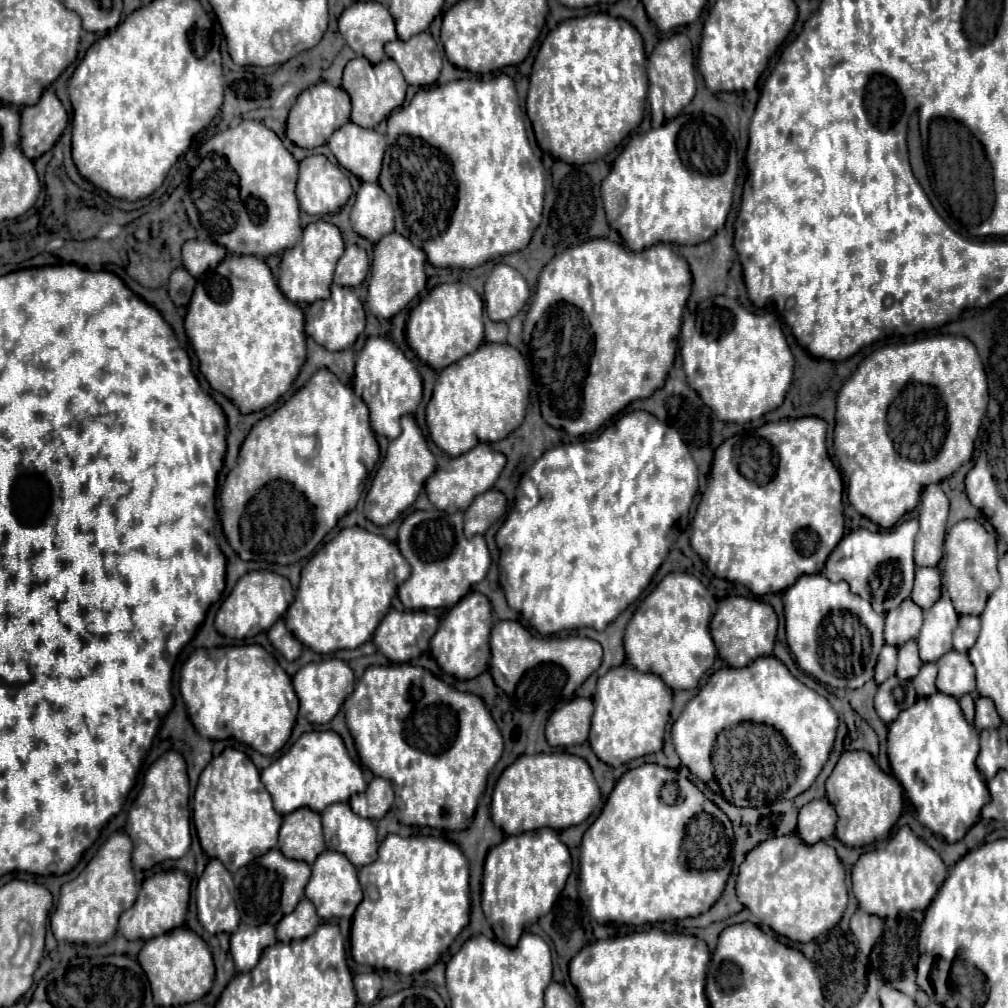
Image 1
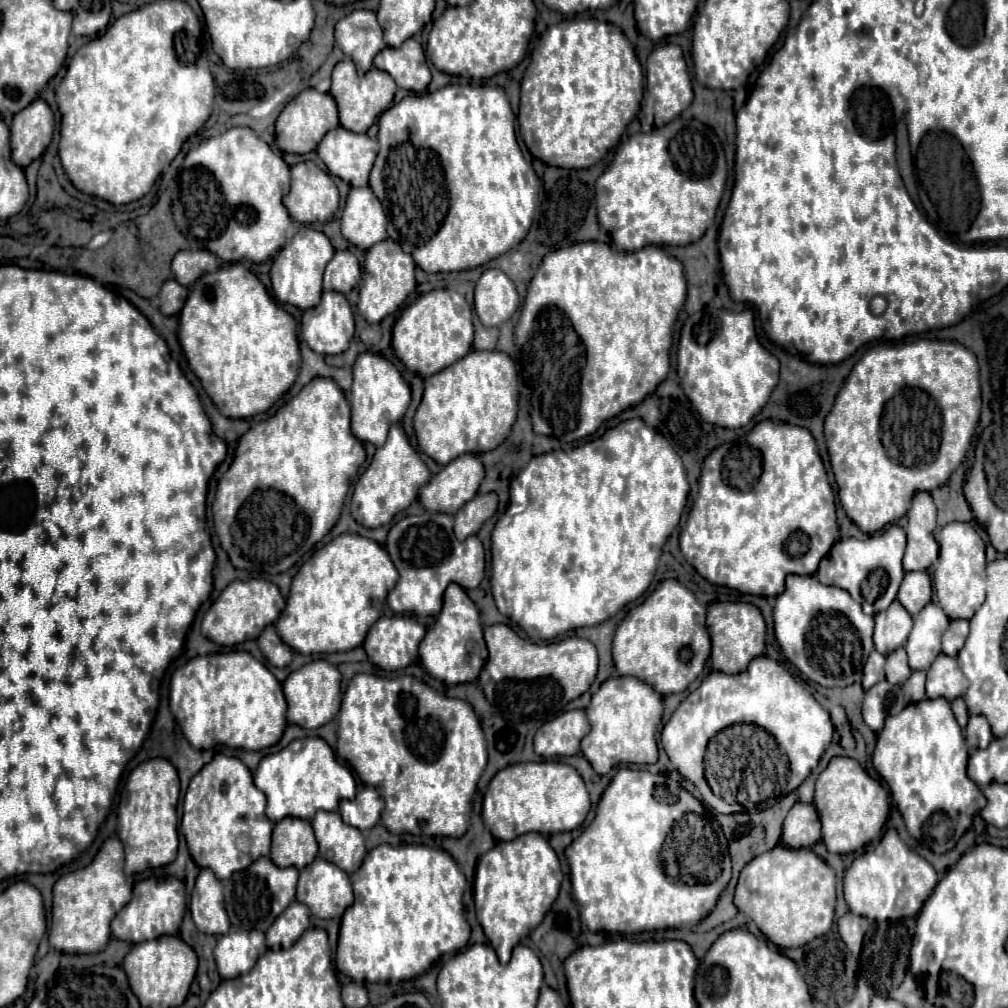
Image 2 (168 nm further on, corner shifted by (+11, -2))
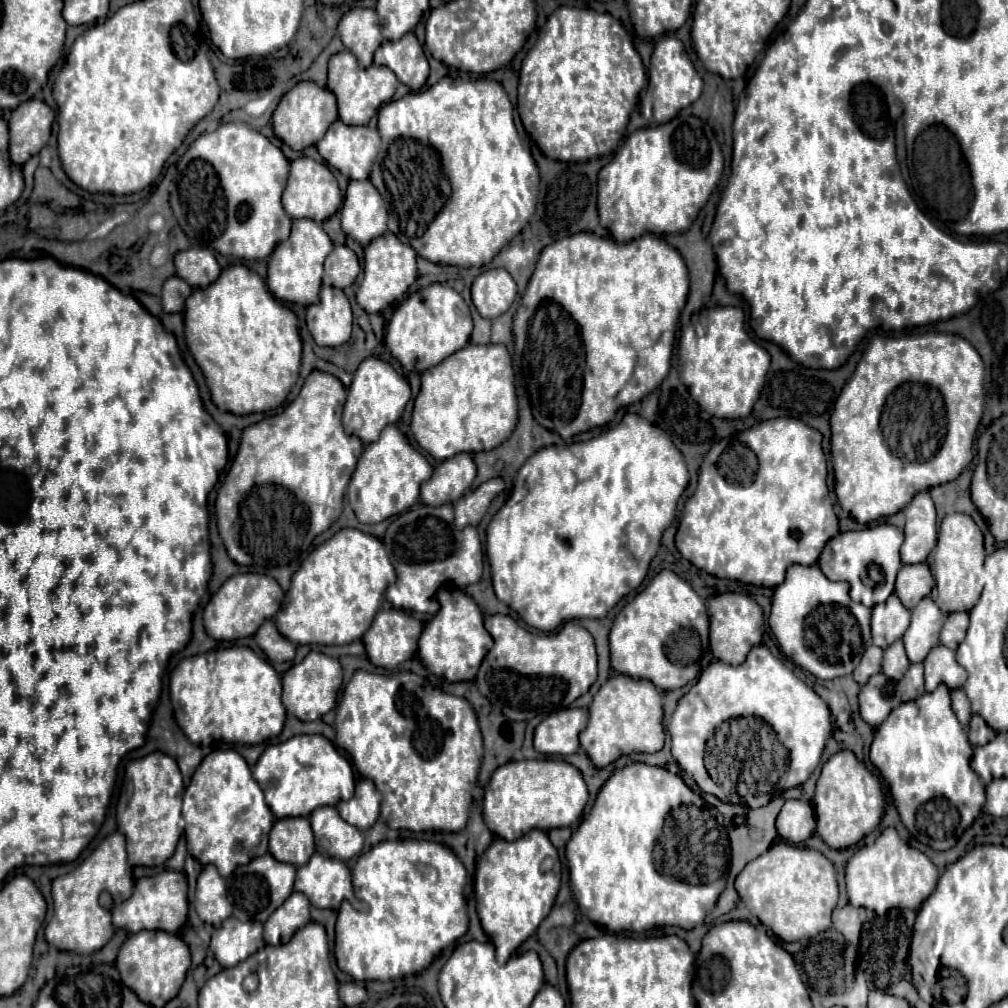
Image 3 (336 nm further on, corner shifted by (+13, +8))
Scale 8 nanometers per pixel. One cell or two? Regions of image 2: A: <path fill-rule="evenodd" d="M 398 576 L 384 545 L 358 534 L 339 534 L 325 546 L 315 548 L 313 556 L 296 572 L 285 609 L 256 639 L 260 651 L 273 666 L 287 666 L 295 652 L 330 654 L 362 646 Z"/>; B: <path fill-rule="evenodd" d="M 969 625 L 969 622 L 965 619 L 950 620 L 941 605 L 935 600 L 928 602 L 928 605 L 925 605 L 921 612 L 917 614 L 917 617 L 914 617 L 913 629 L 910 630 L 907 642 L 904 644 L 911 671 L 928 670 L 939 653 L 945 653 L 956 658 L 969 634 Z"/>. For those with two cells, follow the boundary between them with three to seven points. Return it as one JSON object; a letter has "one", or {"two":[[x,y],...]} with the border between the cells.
{"A":{"two":[[274,625],[274,630],[280,638],[295,651]]},"B":{"two":[[950,620],[941,637],[942,652]]}}

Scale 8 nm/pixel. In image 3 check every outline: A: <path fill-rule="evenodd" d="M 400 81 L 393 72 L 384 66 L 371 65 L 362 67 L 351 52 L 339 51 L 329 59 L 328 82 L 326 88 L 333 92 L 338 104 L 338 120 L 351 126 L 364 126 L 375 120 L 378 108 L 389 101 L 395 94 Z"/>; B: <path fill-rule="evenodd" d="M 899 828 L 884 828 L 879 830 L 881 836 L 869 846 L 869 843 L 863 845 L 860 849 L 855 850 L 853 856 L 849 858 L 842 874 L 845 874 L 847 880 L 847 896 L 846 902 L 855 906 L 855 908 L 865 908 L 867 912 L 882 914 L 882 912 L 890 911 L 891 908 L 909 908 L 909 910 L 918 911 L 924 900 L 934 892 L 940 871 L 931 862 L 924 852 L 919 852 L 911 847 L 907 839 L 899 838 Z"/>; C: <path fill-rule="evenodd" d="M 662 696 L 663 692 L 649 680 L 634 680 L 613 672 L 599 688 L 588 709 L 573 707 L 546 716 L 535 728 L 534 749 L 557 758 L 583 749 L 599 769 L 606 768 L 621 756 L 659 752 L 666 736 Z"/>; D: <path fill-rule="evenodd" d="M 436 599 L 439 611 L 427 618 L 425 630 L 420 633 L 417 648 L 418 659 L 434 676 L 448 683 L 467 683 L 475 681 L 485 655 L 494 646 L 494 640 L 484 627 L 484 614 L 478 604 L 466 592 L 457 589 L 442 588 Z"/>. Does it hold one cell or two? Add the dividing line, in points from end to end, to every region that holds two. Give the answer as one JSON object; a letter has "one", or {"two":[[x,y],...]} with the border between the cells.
{"A":"one","B":"one","C":{"two":[[588,709],[588,720],[578,735],[580,748]]},"D":"one"}

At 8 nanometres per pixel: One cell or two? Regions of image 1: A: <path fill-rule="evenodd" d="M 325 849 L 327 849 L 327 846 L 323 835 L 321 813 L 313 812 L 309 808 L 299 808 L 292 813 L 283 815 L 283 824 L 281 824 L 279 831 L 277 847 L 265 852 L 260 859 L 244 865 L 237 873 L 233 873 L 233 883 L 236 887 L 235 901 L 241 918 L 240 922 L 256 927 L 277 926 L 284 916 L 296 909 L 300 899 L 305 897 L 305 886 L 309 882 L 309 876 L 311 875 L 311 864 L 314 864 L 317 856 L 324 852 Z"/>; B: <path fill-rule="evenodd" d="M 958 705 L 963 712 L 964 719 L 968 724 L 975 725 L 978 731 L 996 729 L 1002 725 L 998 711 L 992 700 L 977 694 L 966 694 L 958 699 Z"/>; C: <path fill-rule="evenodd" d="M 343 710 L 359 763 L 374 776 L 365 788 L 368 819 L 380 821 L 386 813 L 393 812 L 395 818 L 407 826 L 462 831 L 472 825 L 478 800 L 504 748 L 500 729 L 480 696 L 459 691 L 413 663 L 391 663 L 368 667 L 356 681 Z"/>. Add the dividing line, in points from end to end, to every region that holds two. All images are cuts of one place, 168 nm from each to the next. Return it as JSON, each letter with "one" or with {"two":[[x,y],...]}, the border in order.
{"A":{"two":[[278,846],[289,858],[298,859],[310,865]]},"B":{"two":[[975,694],[974,709],[974,724]]},"C":{"two":[[374,777],[383,777],[391,786],[394,794],[392,811]]}}

